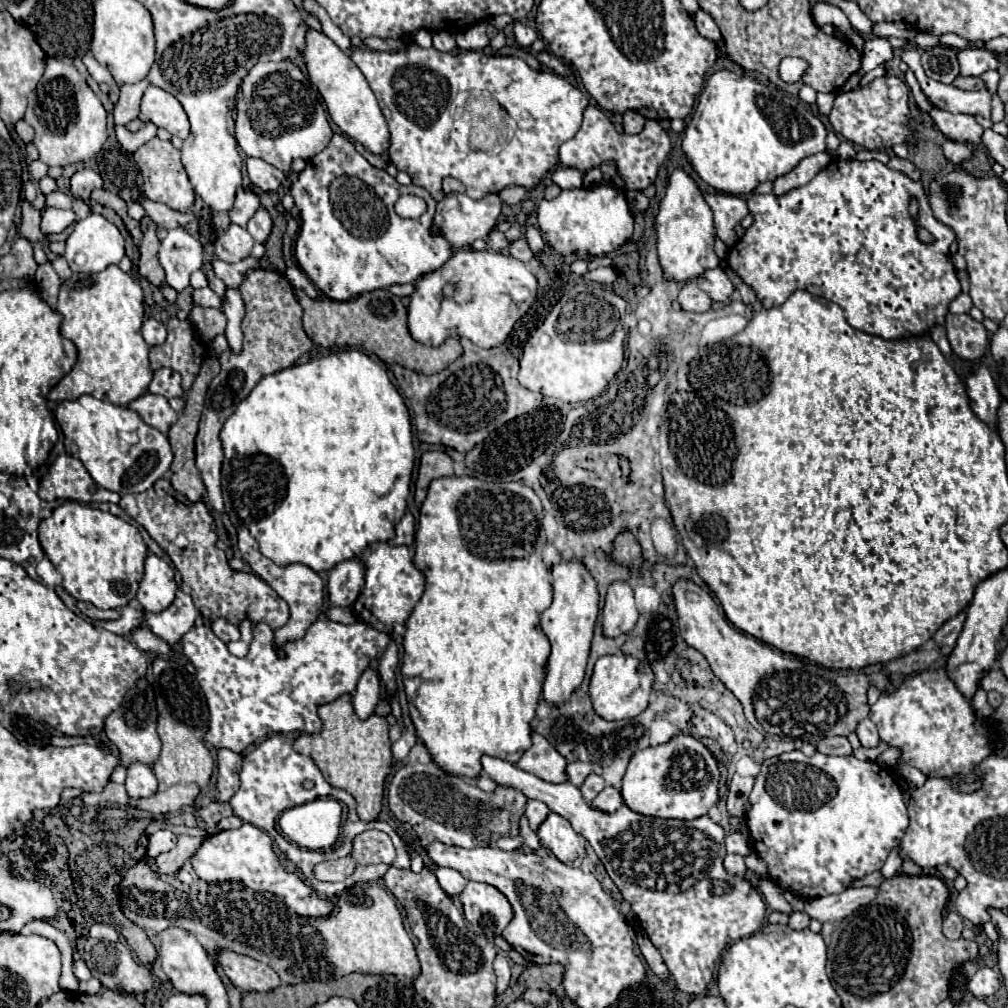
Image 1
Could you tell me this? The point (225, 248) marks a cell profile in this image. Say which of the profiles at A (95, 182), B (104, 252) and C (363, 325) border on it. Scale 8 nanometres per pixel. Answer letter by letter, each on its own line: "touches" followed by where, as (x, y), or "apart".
A: apart
B: apart
C: apart

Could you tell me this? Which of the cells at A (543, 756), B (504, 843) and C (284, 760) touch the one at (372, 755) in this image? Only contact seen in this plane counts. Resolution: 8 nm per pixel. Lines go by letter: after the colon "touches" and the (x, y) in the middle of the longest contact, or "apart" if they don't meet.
A: apart
B: apart
C: touches (330, 783)

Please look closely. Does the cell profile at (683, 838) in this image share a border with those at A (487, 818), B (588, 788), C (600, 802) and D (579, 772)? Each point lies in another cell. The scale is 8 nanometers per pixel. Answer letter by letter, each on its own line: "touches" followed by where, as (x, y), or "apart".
A: touches (515, 788)
B: touches (583, 796)
C: touches (606, 811)
D: touches (572, 783)

